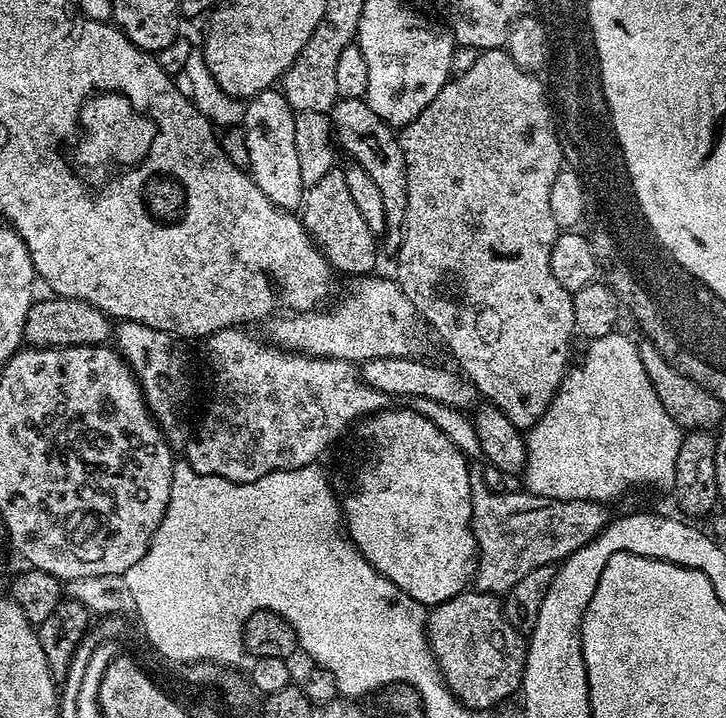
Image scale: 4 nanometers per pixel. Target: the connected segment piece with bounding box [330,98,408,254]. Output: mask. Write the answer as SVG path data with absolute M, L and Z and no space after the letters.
M340 98L330 111L332 127L336 143L352 155L351 159L377 184L382 193L382 203L386 206L386 231L382 236L382 244L392 254L400 251L404 240L404 223L406 222L406 206L408 205L408 179L406 178L406 162L402 154L399 135L393 125L387 124L369 106L364 98Z

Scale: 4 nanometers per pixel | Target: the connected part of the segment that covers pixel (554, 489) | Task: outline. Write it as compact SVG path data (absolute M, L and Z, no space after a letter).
M617 330L591 341L590 347L592 348L585 354L584 361L576 369L573 367L565 375L564 380L560 383L560 388L556 392L556 396L550 402L550 406L545 410L542 418L538 418L535 426L527 429L523 437L525 466L522 479L524 479L523 487L534 495L554 498L555 500L589 500L590 502L598 502L608 506L611 505L611 500L618 499L623 492L628 492L631 488L638 487L639 484L666 484L666 486L672 484L674 465L678 463L678 450L680 449L682 430L674 422L674 418L670 418L670 414L664 412L664 407L658 398L658 394L654 394L654 386L642 366L642 358L640 357L637 341L634 342L630 337L623 336L622 332Z

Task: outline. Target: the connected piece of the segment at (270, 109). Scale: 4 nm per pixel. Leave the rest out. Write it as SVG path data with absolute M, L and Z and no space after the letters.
M271 87L247 101L242 119L246 150L250 150L247 171L258 190L262 190L262 194L266 194L274 206L285 210L299 209L306 191L302 174L298 174L298 145L294 142L295 117L296 112L283 92Z

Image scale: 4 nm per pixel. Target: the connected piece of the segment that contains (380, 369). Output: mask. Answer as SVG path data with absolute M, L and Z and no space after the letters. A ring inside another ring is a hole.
M395 356L394 358L374 358L363 361L358 371L364 377L364 383L383 392L387 397L405 396L411 398L421 396L430 398L439 404L454 406L458 410L468 412L475 409L478 404L478 393L471 380L459 371L451 372L440 364L427 364L421 358L411 356ZM477 400L477 402L476 402Z

